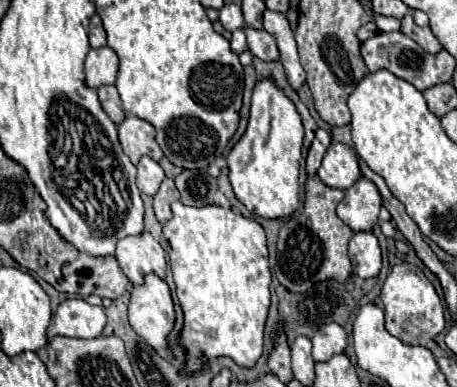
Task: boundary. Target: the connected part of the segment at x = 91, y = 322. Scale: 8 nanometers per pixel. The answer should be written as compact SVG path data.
M83 298L65 300L55 312L55 324L47 330L49 340L53 336L71 338L97 338L107 324L103 306L91 306Z

